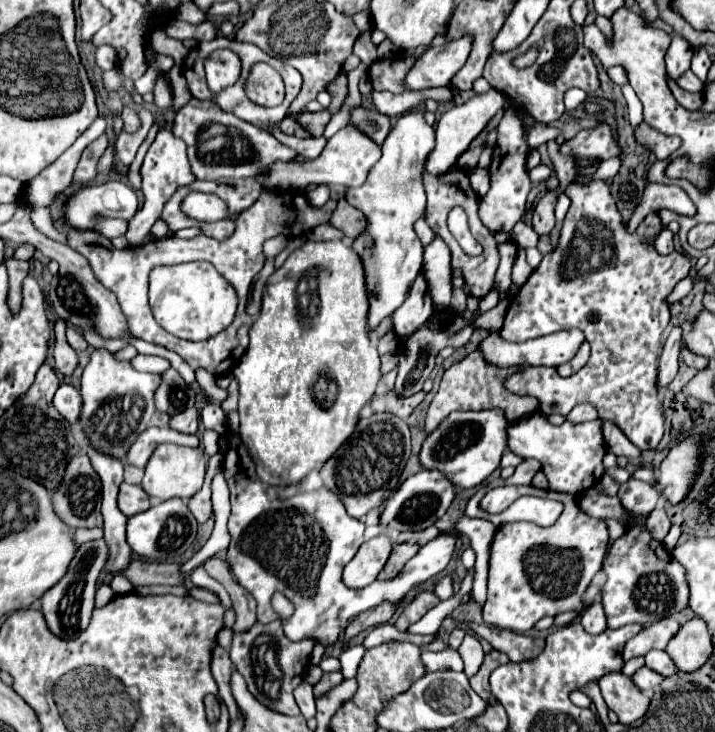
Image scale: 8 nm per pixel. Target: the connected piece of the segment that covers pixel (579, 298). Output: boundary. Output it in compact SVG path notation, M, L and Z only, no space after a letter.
M593 182L587 188L571 184L565 192L571 198L571 208L565 216L559 242L553 252L543 256L541 264L533 270L529 280L511 298L501 336L507 342L525 342L565 328L579 328L590 345L590 357L587 364L569 378L561 378L559 374L555 374L555 368L531 366L515 376L507 376L505 388L517 396L535 396L541 402L541 412L545 416L567 416L573 406L591 402L601 414L601 418L617 424L619 430L639 450L655 450L665 432L665 408L657 388L657 358L659 348L663 344L665 328L671 322L667 296L679 280L689 276L691 262L681 252L671 252L663 256L655 250L653 242L661 234L661 220L653 212L645 216L645 220L637 226L635 232L629 232L605 182Z

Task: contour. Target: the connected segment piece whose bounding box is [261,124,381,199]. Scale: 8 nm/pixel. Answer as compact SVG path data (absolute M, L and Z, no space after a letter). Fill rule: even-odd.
M353 124L341 128L335 136L327 140L325 150L317 160L297 160L297 162L277 162L269 174L261 180L263 190L293 190L293 192L305 192L307 186L325 184L330 188L339 188L339 193L333 193L331 198L344 196L349 186L361 186L371 170L371 166L381 158L381 146L377 146L373 140L365 138L361 130L357 130Z

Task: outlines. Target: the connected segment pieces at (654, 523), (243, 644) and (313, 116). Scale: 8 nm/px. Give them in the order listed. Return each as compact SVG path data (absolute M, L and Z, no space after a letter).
M659 506L647 516L645 526L649 526L649 534L653 534L653 538L663 540L671 528L671 522L669 522L669 516L665 514L665 510Z
M275 620L269 624L257 622L249 632L235 634L229 654L231 654L231 662L235 664L237 672L245 678L249 692L263 706L269 706L271 710L277 710L279 714L285 714L285 716L297 716L299 706L295 704L293 690L303 682L305 668L307 668L313 646L315 646L313 640L291 642L283 634L281 620Z
M323 110L323 112L301 112L301 114L297 116L297 122L299 122L311 136L323 136L329 118L331 118L331 114L329 114L327 110Z

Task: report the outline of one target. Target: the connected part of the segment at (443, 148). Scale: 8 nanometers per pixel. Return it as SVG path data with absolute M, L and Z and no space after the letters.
M489 90L485 94L479 94L475 98L471 98L469 102L461 104L461 106L453 106L451 110L447 110L439 120L437 120L437 144L433 148L433 152L427 158L427 166L425 170L429 174L445 174L455 162L457 158L467 150L467 146L471 144L471 140L485 128L485 124L497 114L497 110L503 108L503 94L497 90Z

